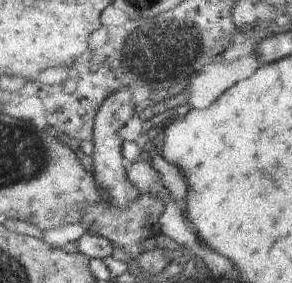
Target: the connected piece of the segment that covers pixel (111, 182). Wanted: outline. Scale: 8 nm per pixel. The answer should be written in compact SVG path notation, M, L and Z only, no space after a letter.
M120 89L115 91L109 99L105 99L105 103L101 105L101 109L97 113L94 125L93 177L95 177L97 185L105 191L103 193L105 203L111 203L111 207L117 207L118 210L135 206L141 193L127 177L128 162L123 157L124 141L119 135L121 127L125 127L133 115L136 115L135 105L133 105L133 89Z

